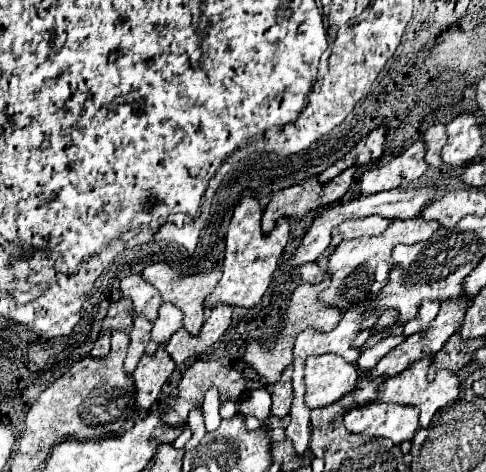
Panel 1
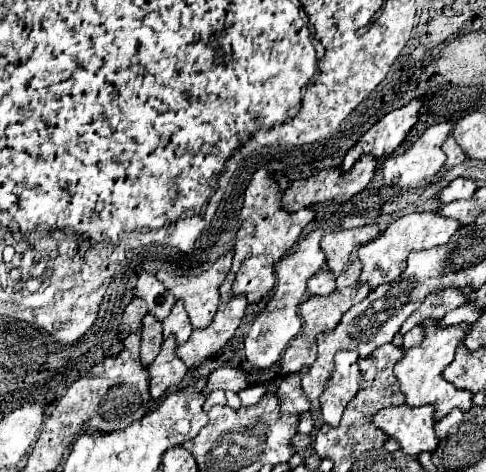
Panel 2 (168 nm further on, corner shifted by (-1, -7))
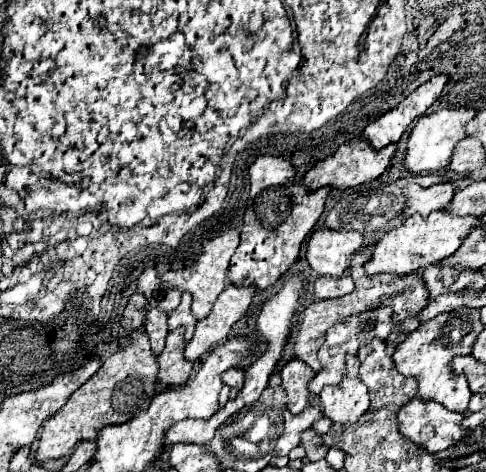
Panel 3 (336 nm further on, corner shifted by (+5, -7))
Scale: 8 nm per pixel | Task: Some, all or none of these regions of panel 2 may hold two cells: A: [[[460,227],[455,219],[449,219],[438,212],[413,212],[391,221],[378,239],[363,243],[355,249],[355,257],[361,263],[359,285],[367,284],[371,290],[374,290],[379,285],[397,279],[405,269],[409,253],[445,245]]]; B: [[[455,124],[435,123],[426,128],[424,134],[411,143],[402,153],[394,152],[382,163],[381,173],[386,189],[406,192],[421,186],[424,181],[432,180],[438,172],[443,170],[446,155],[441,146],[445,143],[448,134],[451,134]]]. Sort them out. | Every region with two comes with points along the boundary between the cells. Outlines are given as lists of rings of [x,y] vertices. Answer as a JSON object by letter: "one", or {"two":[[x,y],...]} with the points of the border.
{"A":"one","B":"one"}

